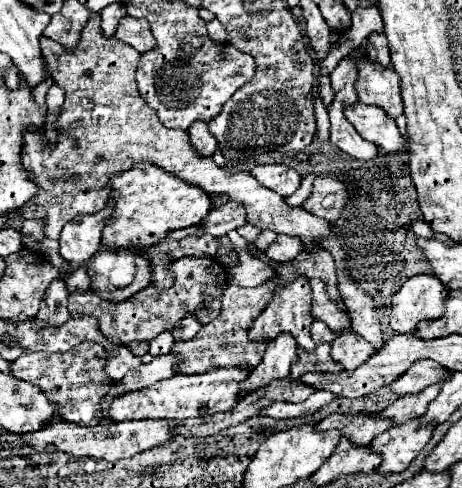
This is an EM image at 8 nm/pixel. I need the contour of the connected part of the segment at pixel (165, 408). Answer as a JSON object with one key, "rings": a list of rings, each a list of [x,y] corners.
{"rings":[[[210,369],[204,375],[176,375],[172,379],[160,381],[148,389],[138,389],[132,393],[122,393],[112,399],[108,415],[112,421],[124,419],[190,419],[190,417],[206,417],[216,411],[228,411],[236,407],[240,387],[238,383],[248,377],[246,369]]]}

